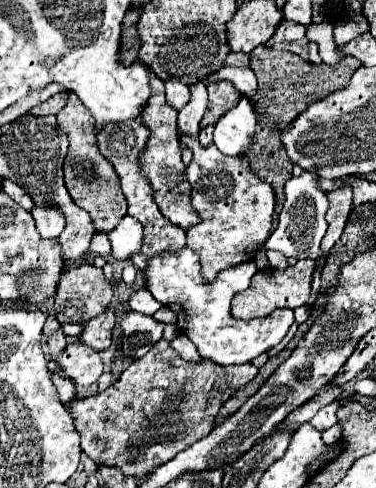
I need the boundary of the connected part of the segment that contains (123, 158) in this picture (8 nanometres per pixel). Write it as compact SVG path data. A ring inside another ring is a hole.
M132 119L132 121L126 121L126 123L116 123L116 125L108 125L104 131L100 131L96 137L98 137L98 149L100 153L114 165L120 181L122 181L122 191L126 195L126 201L128 201L128 215L138 219L142 225L144 225L144 243L142 243L142 249L134 255L132 263L134 267L144 275L146 267L148 267L148 261L152 257L158 257L162 253L174 253L174 251L180 251L184 245L186 245L186 233L182 227L170 223L160 211L158 211L158 205L154 203L152 199L152 187L150 183L140 175L138 171L138 153L144 149L144 143L148 139L148 131L146 127L138 121L138 119Z

